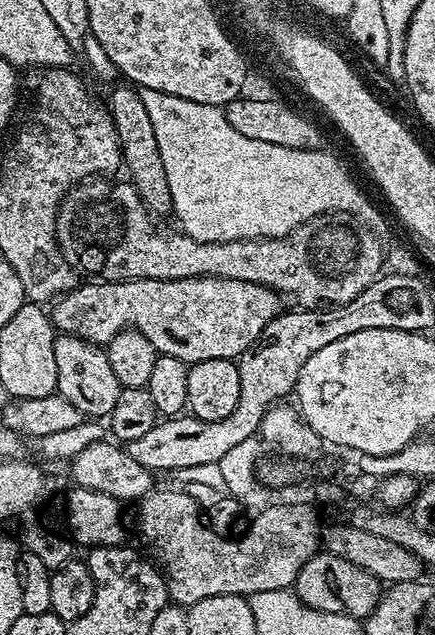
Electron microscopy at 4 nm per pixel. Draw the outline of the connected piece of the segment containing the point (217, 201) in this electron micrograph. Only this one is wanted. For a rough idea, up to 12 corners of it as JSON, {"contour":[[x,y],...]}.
{"contour":[[142,89],[171,209],[202,243],[366,213],[327,149]]}

